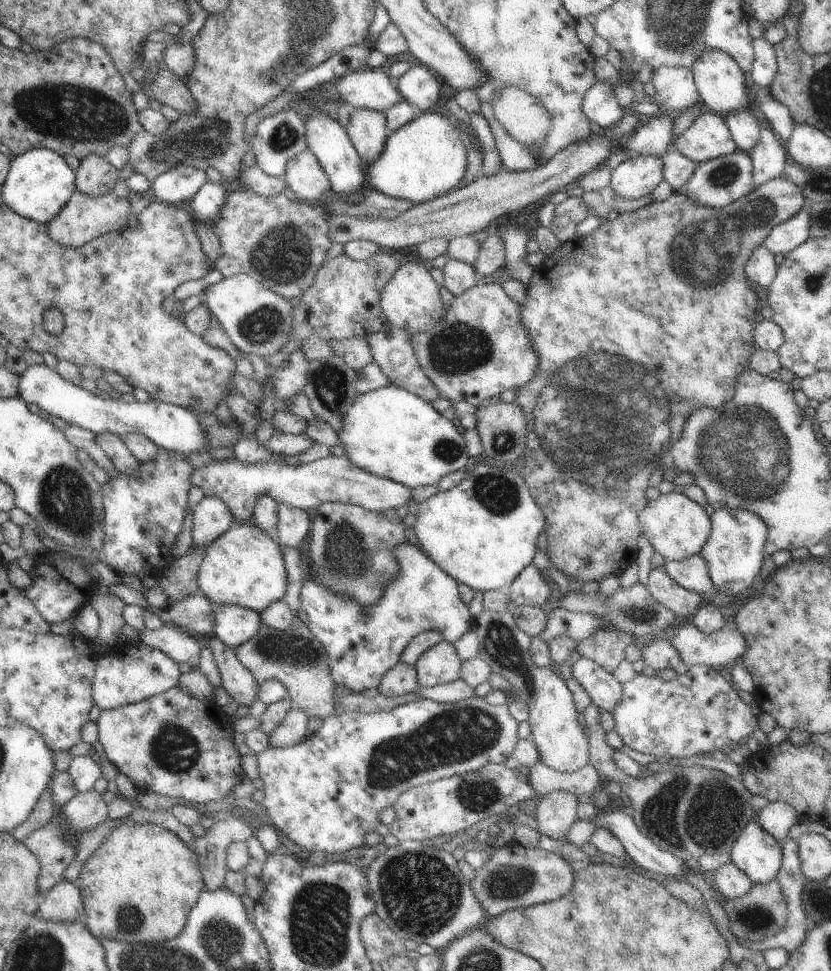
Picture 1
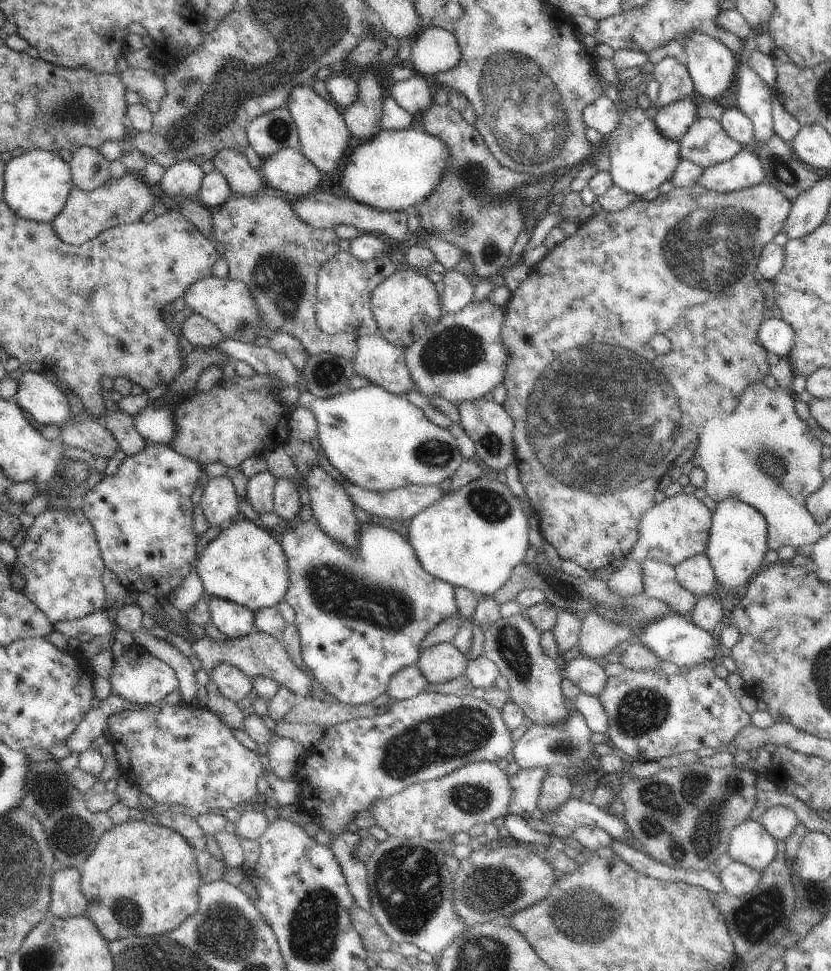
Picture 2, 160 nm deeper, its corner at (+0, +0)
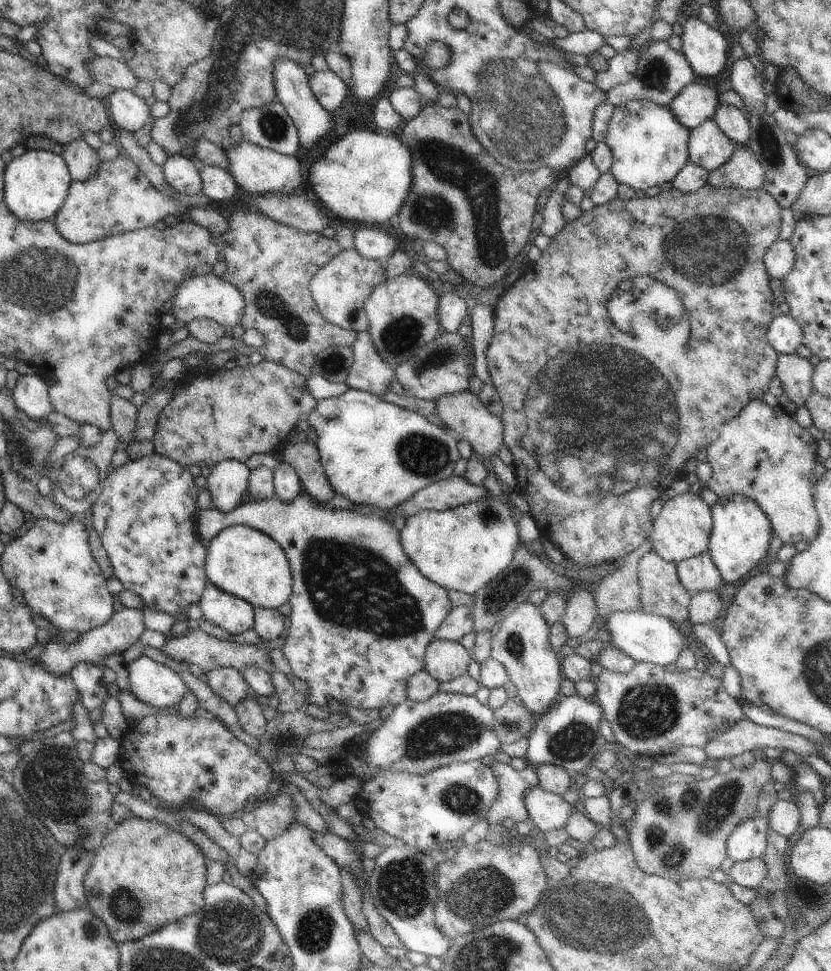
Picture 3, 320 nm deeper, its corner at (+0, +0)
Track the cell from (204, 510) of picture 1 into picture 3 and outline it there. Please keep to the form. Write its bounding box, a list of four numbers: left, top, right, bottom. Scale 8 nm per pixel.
[207,459,250,513]

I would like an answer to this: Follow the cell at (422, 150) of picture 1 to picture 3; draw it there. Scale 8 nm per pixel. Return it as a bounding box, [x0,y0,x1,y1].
[308,128,412,227]

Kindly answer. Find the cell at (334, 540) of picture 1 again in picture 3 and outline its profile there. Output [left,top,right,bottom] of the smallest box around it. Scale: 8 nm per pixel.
[283,441,336,503]

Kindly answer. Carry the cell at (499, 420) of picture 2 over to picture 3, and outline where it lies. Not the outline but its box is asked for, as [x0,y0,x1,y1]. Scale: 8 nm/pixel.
[435,389,504,458]

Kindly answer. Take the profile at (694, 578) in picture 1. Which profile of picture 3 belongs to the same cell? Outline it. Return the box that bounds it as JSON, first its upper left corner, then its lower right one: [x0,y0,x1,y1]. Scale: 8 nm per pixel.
[677,551,724,593]

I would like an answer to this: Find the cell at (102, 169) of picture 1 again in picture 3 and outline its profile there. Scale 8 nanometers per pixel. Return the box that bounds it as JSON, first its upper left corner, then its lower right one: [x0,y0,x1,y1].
[63,138,102,181]

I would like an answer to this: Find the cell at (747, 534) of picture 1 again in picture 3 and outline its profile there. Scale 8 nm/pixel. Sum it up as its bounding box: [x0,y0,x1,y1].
[708,494,774,584]

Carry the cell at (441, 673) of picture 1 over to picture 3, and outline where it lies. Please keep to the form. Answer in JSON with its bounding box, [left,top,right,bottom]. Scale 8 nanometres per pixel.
[424,638,470,683]

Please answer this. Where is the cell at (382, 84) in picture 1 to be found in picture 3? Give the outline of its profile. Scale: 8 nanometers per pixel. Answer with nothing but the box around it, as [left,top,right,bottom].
[309,69,347,113]

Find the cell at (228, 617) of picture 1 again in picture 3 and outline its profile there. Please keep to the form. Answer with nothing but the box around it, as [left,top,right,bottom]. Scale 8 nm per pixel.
[198,582,255,634]

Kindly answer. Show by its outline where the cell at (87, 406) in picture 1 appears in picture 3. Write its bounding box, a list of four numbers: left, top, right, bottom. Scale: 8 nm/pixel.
[12,375,54,422]

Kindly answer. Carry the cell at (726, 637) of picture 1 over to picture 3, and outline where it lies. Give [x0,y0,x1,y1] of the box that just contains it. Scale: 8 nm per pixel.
[605,611,687,667]

